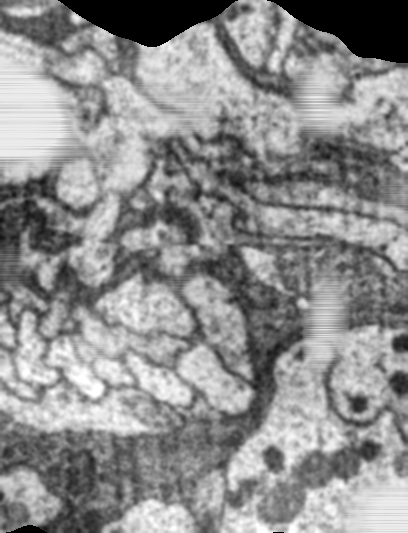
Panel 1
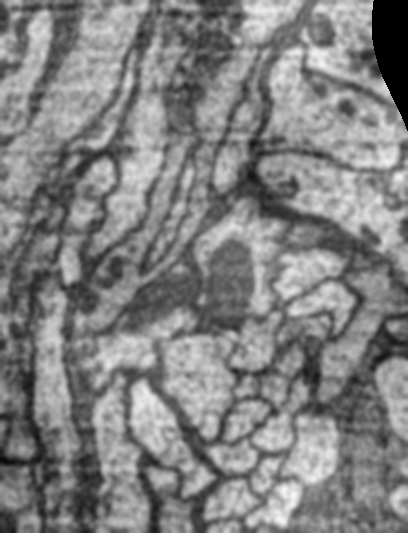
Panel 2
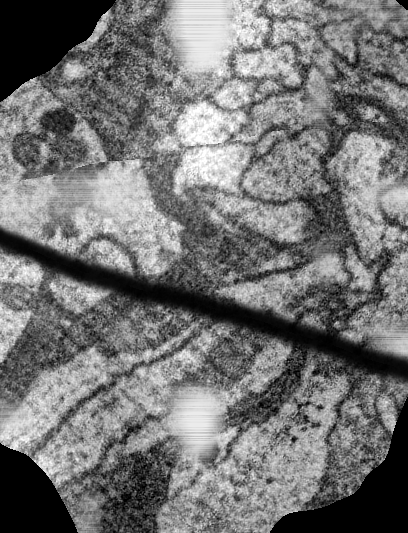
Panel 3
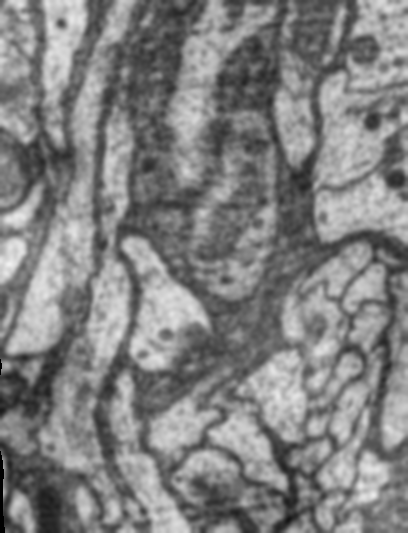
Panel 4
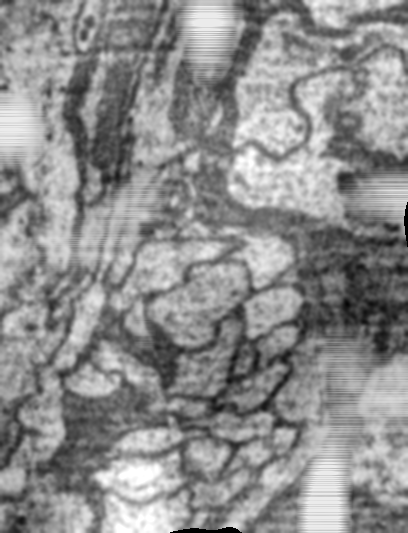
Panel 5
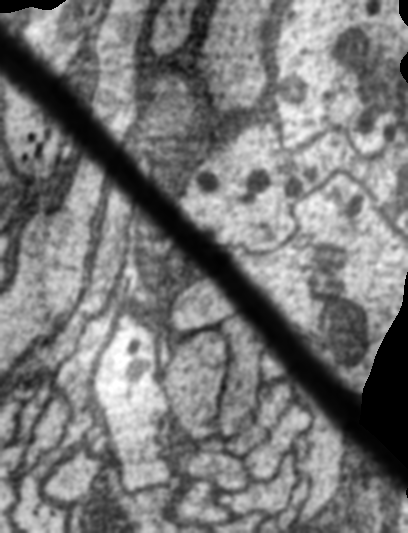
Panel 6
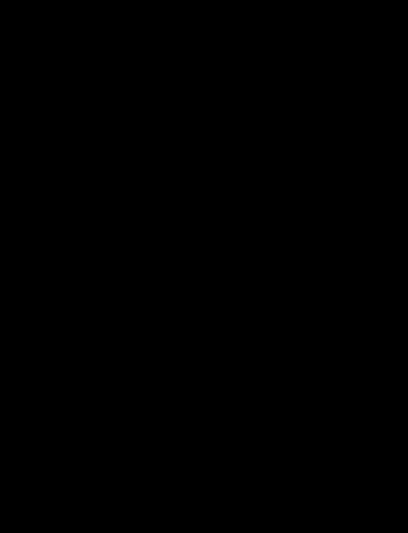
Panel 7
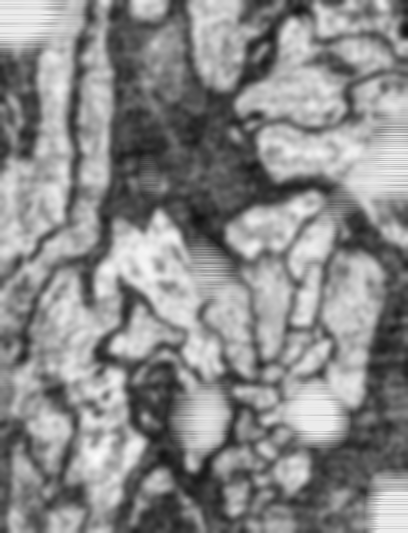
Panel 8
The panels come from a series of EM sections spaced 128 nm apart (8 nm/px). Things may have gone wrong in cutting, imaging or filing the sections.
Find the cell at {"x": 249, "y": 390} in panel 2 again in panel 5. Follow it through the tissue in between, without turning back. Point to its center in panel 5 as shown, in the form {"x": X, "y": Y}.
{"x": 245, "y": 361}

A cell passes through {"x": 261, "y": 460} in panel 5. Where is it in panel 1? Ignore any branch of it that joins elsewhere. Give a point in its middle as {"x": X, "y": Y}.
{"x": 5, "y": 372}

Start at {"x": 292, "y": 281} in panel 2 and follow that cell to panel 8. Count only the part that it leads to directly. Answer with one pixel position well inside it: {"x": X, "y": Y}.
{"x": 272, "y": 227}

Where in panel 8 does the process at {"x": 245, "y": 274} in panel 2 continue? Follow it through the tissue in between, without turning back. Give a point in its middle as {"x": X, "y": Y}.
{"x": 272, "y": 297}

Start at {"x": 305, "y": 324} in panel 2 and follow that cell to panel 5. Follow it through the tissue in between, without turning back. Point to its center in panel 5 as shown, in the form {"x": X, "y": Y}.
{"x": 277, "y": 305}

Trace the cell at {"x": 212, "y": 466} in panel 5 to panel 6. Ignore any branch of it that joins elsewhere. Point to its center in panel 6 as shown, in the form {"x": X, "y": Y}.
{"x": 237, "y": 532}

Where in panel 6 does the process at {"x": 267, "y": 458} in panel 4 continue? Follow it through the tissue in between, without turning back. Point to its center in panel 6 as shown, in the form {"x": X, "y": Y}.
{"x": 125, "y": 373}

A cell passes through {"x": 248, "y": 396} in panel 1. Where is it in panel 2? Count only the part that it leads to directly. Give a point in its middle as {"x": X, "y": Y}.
{"x": 333, "y": 298}

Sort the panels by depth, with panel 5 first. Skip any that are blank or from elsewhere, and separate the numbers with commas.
5, 3, 1, 6, 8, 4, 2

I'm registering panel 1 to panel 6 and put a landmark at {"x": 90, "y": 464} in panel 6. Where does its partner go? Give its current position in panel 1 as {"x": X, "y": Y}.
{"x": 85, "y": 207}

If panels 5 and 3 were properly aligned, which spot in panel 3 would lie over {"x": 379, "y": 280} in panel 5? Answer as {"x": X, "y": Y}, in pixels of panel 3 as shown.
{"x": 116, "y": 83}

